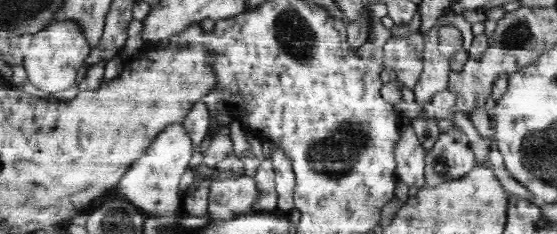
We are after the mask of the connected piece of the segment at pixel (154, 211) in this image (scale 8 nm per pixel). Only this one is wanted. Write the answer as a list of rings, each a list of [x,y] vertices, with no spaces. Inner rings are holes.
[[[176,121],[167,124],[153,138],[144,155],[133,163],[115,190],[125,194],[149,216],[172,215],[183,202],[178,195],[178,183],[181,175],[189,168],[189,160],[193,157],[193,147],[193,138],[185,122]]]

